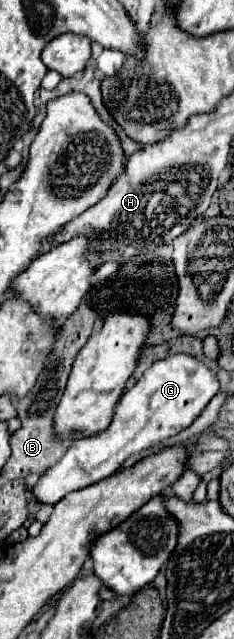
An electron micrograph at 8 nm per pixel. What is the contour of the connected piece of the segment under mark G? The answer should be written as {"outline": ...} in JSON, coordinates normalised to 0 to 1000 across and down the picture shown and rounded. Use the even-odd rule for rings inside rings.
{"outline":[[[748,552],[662,565],[611,584],[611,590],[509,624],[474,665],[432,678],[329,687],[252,725],[167,746],[158,759],[141,762],[150,778],[175,787],[235,790],[286,772],[363,765],[474,746],[560,712],[628,706],[654,696],[679,696],[799,671],[927,612],[927,587],[876,568],[799,552]]]}

